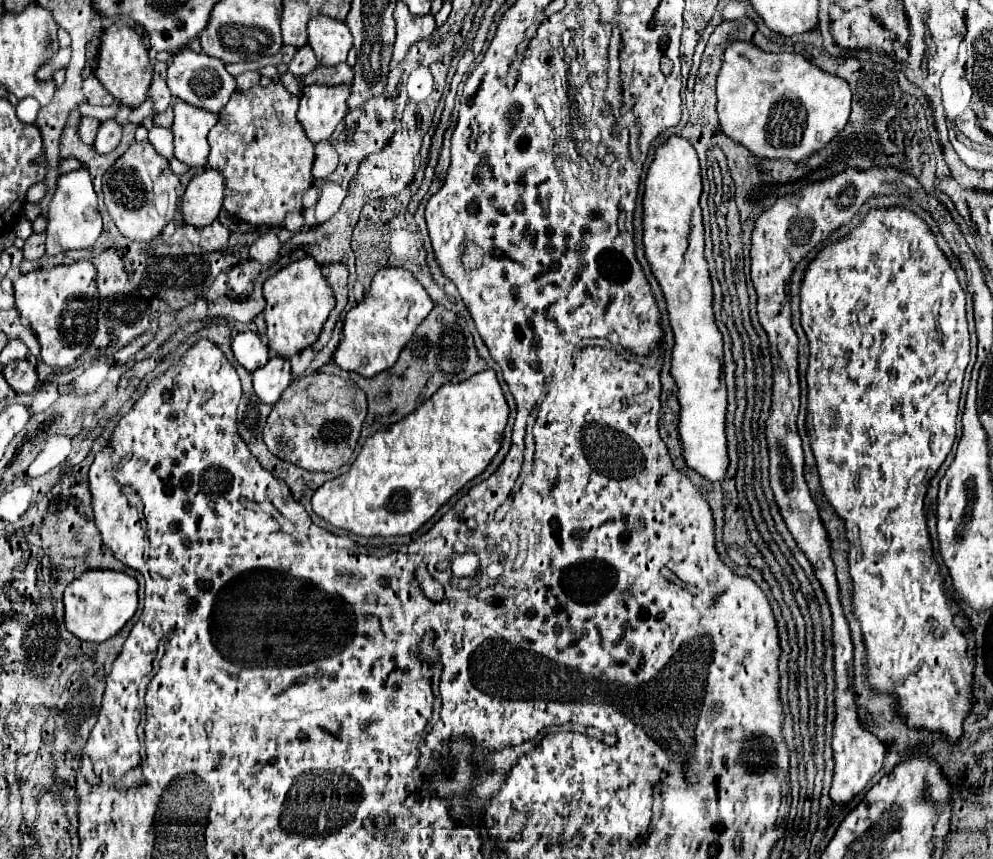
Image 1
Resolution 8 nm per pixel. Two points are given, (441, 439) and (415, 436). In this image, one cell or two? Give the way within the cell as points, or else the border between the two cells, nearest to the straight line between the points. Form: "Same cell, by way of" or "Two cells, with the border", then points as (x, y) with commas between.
Same cell, by way of (431, 438)

